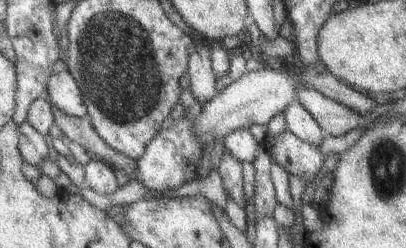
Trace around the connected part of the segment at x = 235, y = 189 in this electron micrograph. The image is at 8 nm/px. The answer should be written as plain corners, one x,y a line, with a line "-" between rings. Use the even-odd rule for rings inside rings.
226,152
222,153
220,162
217,167
218,175
222,182
222,192
225,198
230,198
238,207
245,206
243,179
242,179
242,162
234,160

